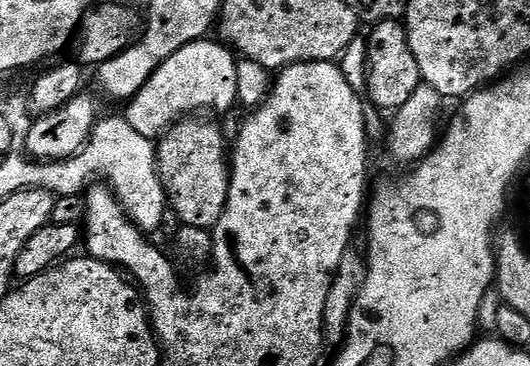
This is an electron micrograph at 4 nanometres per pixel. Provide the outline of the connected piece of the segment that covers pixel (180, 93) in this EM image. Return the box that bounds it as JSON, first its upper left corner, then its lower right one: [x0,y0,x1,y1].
[123,37,271,141]

